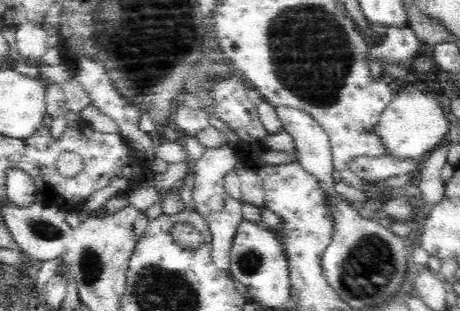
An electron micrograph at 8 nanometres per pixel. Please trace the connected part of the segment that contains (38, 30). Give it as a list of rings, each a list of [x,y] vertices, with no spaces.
[[[33,22],[20,23],[16,27],[17,50],[21,56],[34,63],[49,49],[48,33],[43,26]]]

